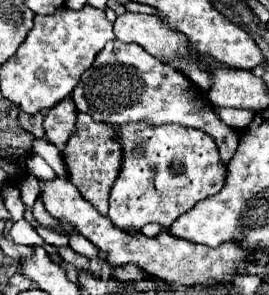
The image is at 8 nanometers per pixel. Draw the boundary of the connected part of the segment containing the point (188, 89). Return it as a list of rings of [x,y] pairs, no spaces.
[[[108,41],[108,45],[98,53],[92,67],[84,71],[80,85],[76,85],[76,89],[72,91],[72,101],[78,113],[88,113],[98,123],[178,123],[184,127],[200,129],[214,137],[224,165],[228,165],[238,147],[238,133],[218,119],[214,109],[200,95],[200,89],[192,87],[192,81],[184,73],[150,57],[146,51],[142,51],[140,45]]]

